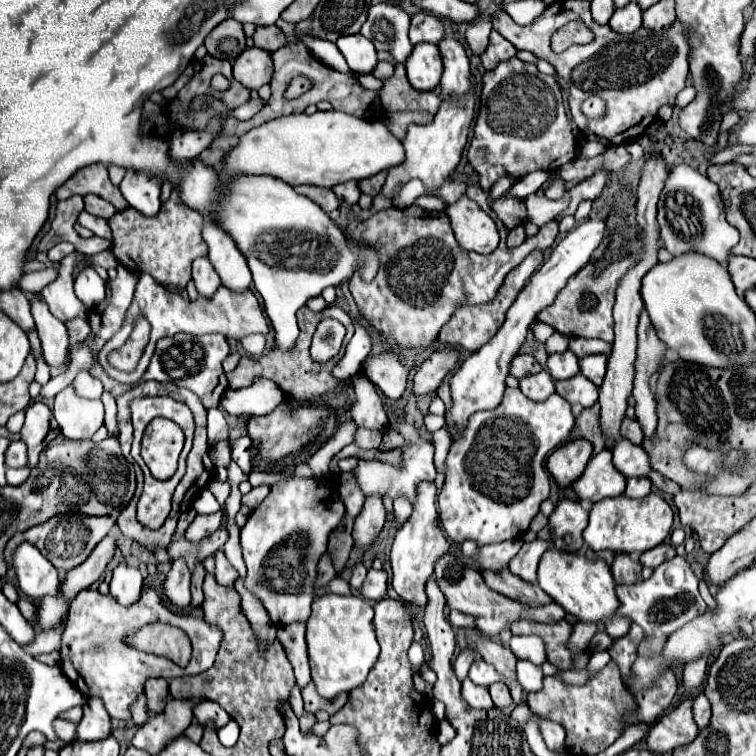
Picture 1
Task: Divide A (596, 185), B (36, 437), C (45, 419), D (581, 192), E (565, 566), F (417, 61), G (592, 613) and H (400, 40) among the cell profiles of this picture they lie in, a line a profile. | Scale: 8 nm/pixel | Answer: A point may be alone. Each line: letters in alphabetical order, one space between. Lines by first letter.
A D
B C
E G
F
H

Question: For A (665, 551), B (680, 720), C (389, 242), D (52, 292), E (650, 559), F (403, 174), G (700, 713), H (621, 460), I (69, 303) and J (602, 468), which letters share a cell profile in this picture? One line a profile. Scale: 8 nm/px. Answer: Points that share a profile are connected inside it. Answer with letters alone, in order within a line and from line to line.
A E
B
C
D I
F
G
H
J

